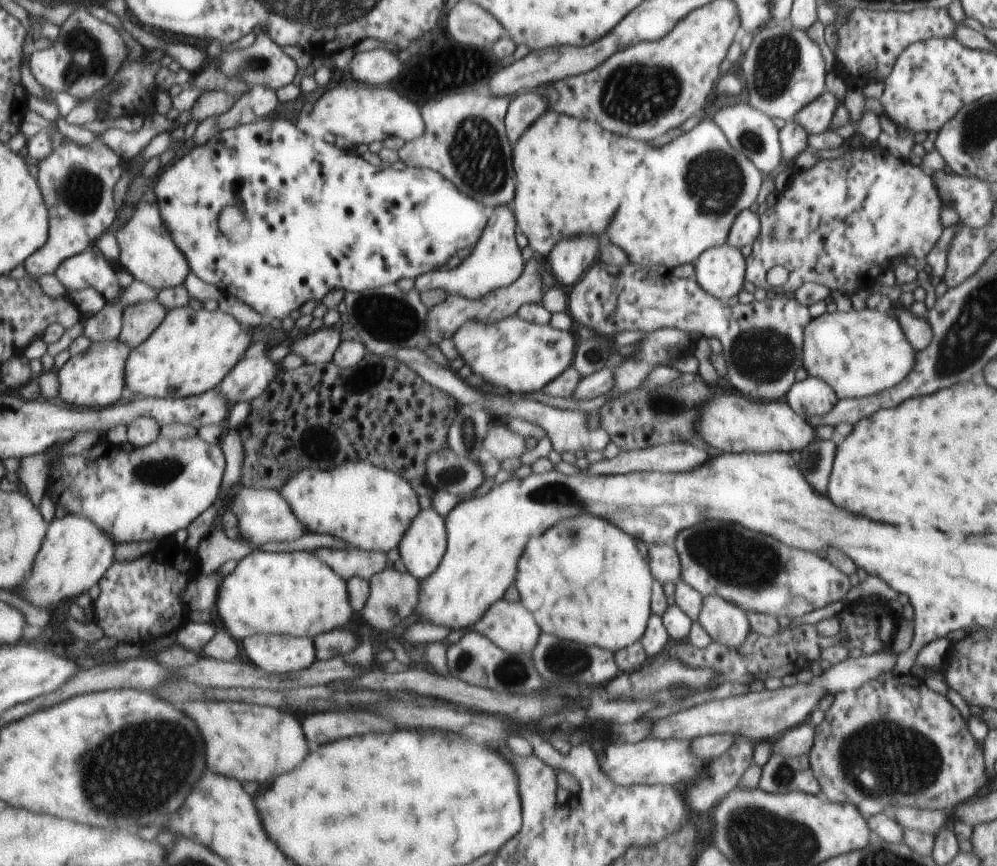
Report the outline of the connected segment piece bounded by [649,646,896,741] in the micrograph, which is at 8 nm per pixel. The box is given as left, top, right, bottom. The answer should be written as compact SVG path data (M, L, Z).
M883 646L871 655L862 654L859 658L847 658L838 664L831 665L829 670L813 676L809 682L796 683L793 686L777 688L776 690L763 689L761 692L747 692L740 696L711 700L687 710L681 710L652 722L652 732L649 737L655 739L686 739L726 733L740 735L751 740L775 740L788 729L794 729L802 724L810 713L818 708L821 698L826 695L837 695L846 691L859 689L865 682L879 676L890 674L895 666L896 654Z

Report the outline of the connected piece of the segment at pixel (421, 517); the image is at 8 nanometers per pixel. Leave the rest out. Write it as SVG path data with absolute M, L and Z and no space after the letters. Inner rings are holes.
M421 510L398 546L406 572L417 581L438 569L445 551L446 522L435 510Z

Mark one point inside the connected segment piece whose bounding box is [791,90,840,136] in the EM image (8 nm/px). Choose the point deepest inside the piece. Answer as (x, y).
(814, 118)

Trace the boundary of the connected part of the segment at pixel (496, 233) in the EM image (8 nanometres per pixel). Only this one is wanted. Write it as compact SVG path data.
M507 205L497 206L494 214L486 223L482 237L471 248L467 258L456 268L450 270L432 270L423 273L422 277L414 279L414 288L419 291L441 290L447 295L456 295L466 300L479 301L487 294L495 290L505 289L510 286L519 275L523 268L523 260L519 256L519 248L515 244L515 222L514 214L509 212Z

